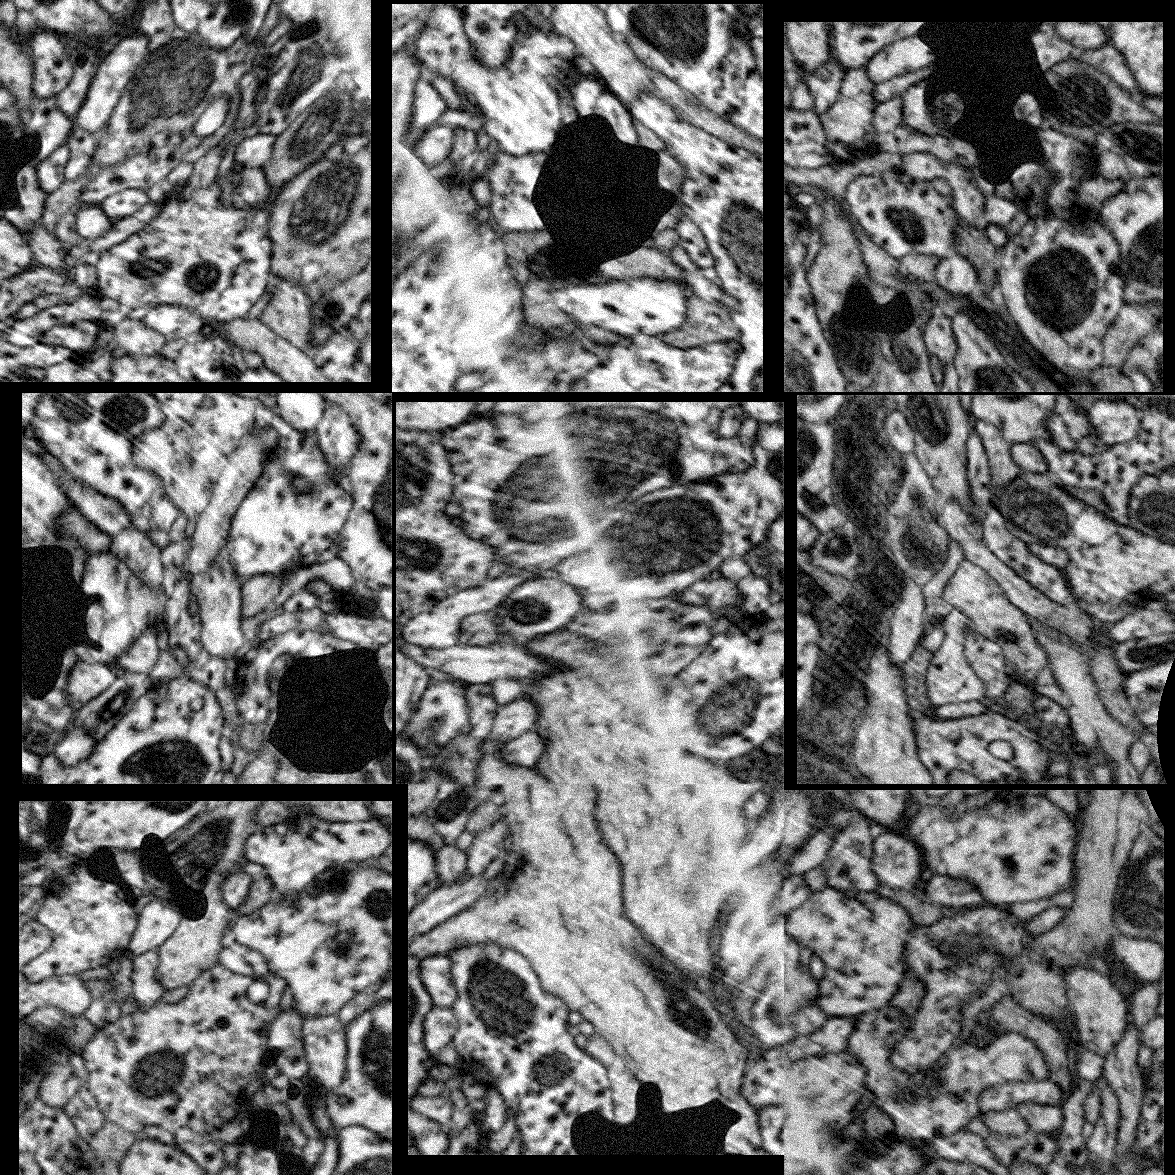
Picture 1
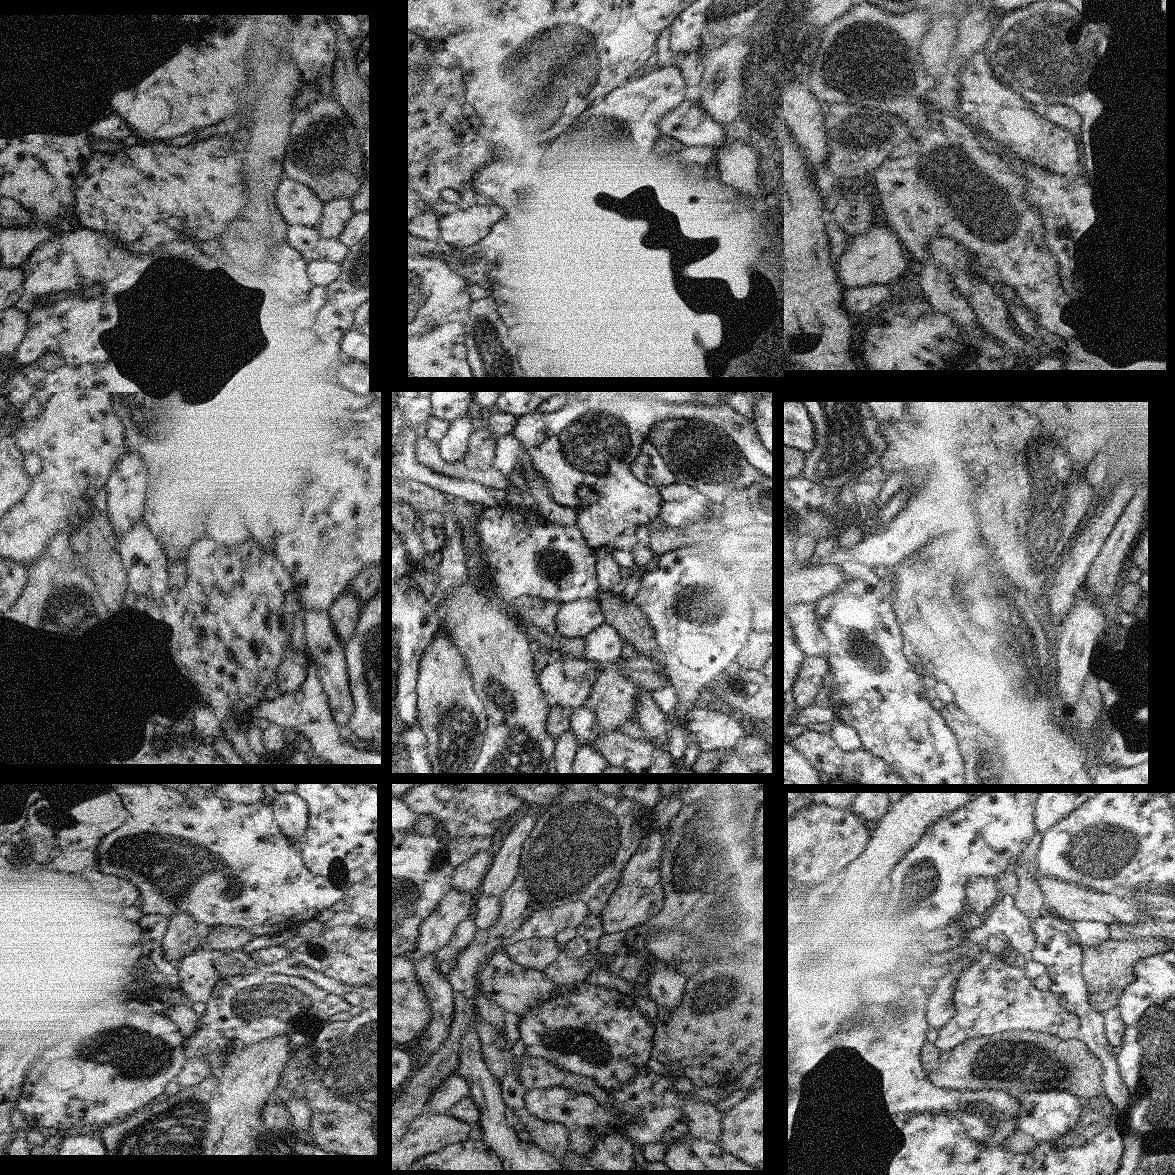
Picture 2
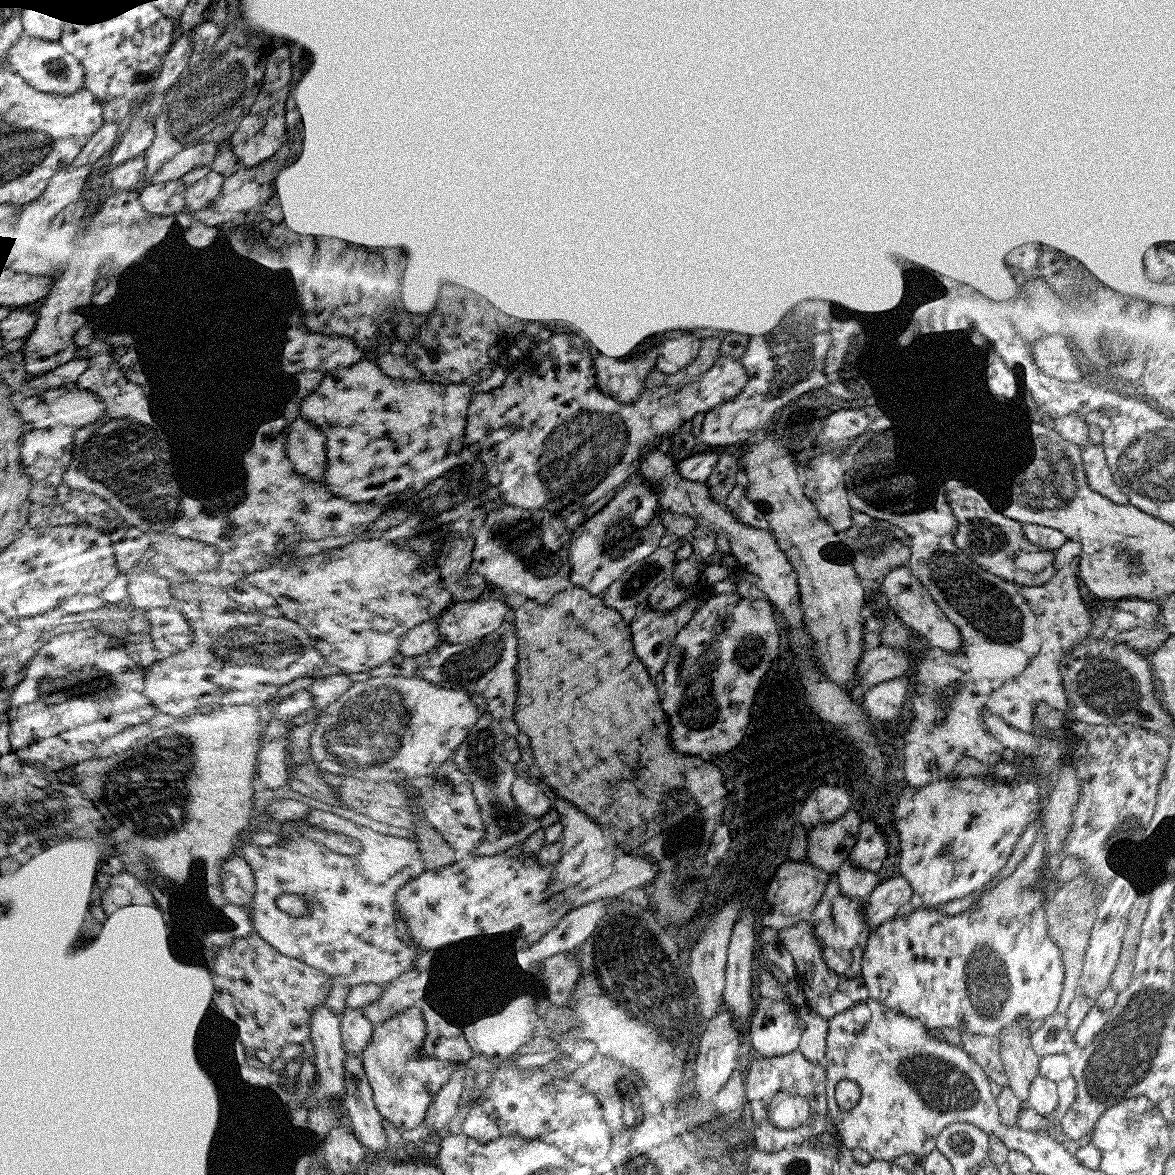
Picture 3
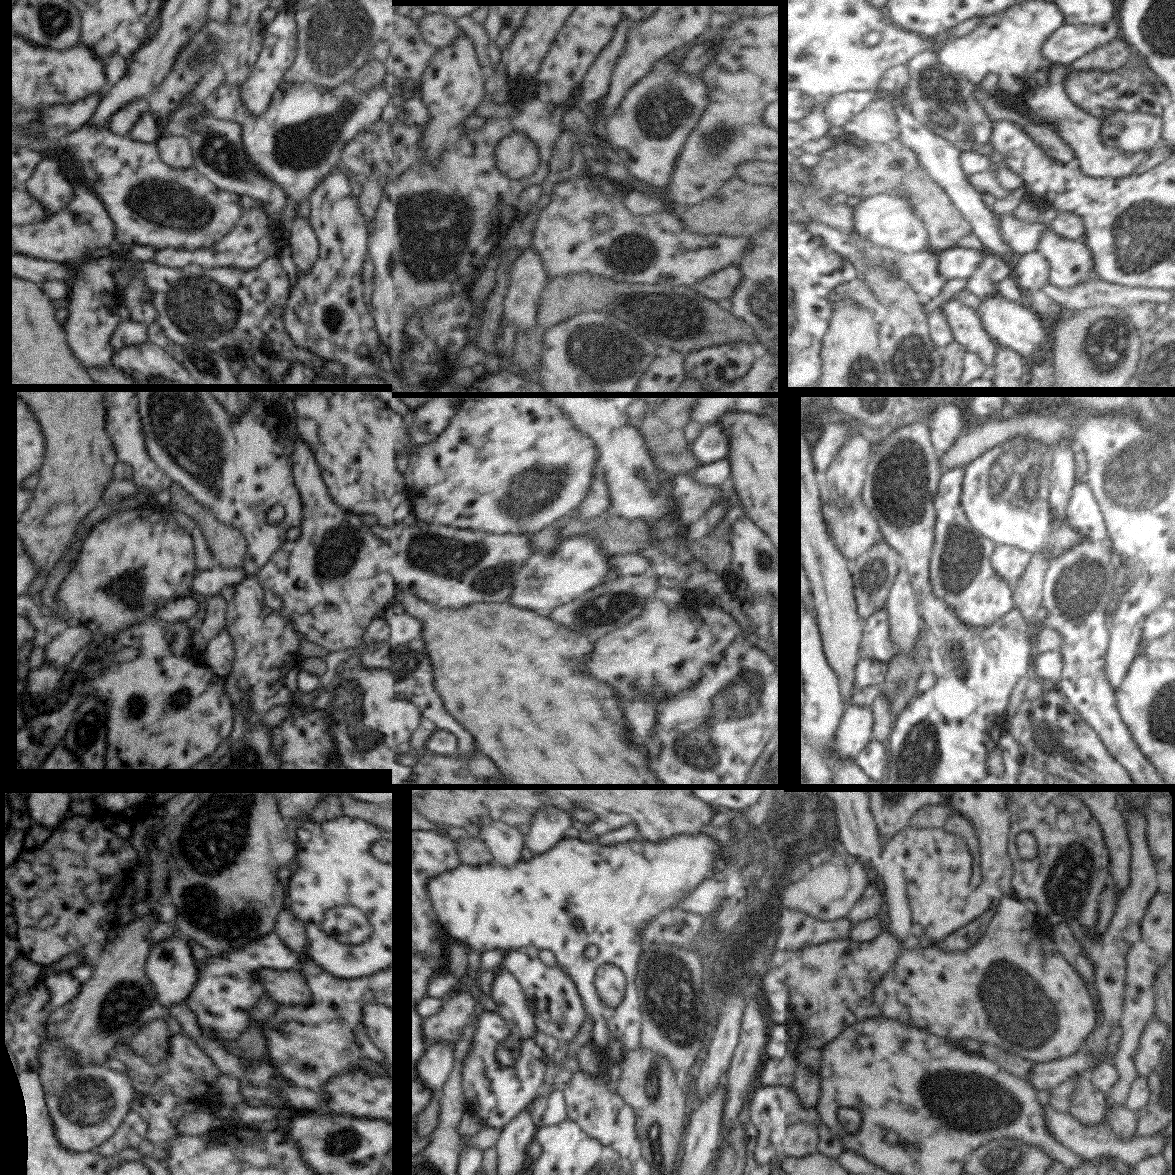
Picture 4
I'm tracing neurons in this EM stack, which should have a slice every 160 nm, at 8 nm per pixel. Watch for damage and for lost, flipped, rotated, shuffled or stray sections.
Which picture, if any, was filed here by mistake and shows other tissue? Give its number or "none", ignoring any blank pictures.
none

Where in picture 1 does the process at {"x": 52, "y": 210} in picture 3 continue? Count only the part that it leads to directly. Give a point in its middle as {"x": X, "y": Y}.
{"x": 45, "y": 132}

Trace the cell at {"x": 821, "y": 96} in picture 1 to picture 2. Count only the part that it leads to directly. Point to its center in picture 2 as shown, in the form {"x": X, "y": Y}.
{"x": 452, "y": 448}

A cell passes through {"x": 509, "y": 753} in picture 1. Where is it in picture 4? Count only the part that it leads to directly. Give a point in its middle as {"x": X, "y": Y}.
{"x": 553, "y": 822}

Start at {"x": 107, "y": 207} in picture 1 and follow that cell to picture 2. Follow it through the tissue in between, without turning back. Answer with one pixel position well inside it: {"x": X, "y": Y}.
{"x": 540, "y": 953}

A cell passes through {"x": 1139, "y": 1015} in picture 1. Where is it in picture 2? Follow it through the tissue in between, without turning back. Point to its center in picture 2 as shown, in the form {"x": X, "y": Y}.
{"x": 339, "y": 211}

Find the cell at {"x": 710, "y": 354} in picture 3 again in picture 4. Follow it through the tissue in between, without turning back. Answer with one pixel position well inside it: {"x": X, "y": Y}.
{"x": 668, "y": 417}

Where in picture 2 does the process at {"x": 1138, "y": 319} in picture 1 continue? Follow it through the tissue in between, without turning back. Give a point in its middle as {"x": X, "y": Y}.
{"x": 763, "y": 644}

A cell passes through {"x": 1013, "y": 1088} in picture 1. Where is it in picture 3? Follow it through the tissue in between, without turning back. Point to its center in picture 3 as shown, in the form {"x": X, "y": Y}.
{"x": 965, "y": 1148}

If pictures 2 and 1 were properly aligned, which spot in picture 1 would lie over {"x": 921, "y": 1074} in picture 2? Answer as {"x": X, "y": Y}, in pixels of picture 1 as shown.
{"x": 522, "y": 295}

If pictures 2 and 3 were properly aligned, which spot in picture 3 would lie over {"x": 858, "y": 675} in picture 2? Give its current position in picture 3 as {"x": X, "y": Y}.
{"x": 495, "y": 1069}

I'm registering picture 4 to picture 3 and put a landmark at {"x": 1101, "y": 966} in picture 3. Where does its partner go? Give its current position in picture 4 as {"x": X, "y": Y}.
{"x": 1133, "y": 988}

